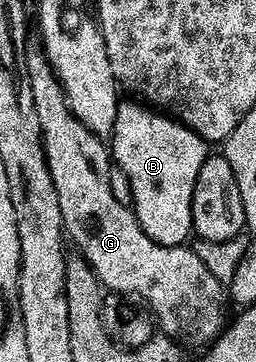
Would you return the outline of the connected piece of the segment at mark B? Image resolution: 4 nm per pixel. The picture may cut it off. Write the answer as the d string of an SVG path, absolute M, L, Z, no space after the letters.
M126 99L118 106L116 123L112 134L112 161L131 181L134 196L133 210L138 217L144 235L164 248L182 247L194 233L192 219L192 195L196 195L196 179L200 179L200 167L204 167L208 156L208 142L196 131L192 131L181 120L163 115L134 99Z

